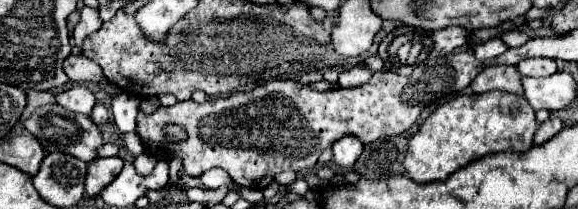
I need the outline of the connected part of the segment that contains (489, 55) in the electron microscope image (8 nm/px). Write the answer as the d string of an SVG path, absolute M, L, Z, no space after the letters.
M497 37L497 39L489 39L489 41L481 43L481 45L477 45L475 51L473 51L473 55L475 55L479 61L487 61L487 59L495 59L495 57L503 55L507 49L509 49L509 47Z

